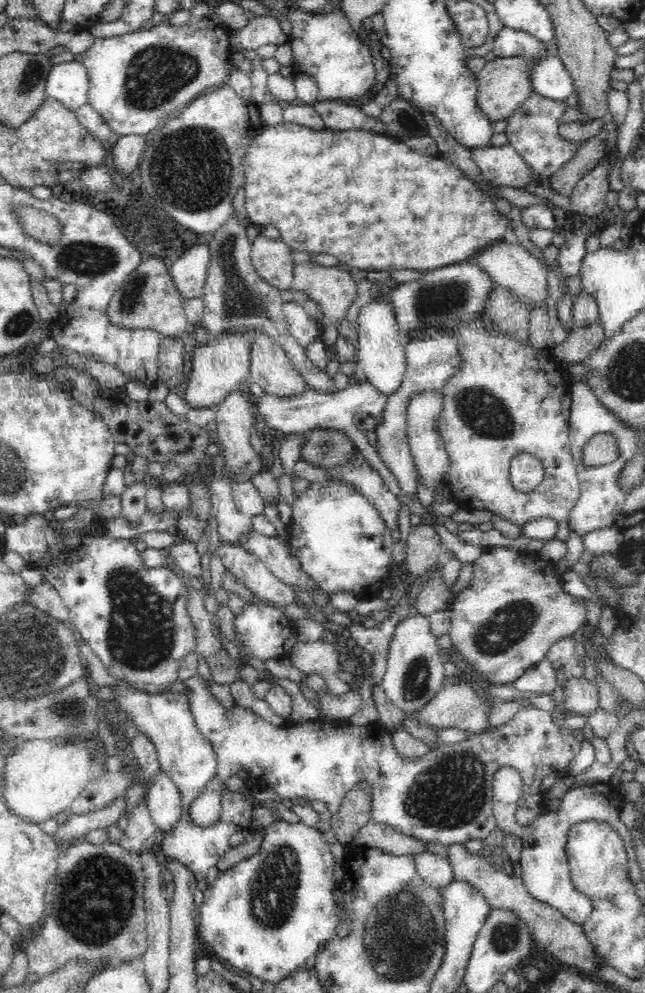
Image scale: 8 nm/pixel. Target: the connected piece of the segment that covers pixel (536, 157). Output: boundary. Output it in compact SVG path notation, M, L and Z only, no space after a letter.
M534 93L516 109L510 118L507 118L504 134L508 137L508 144L512 145L525 162L529 163L529 167L536 176L548 178L556 174L560 167L572 160L578 148L583 146L582 141L565 140L558 132L563 125L560 123L560 118L568 108L566 99L555 101Z

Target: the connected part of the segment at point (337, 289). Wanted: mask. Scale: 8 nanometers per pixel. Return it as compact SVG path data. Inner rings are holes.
M294 262L294 280L292 280L292 290L294 292L307 293L312 302L316 302L324 314L322 317L326 318L324 324L326 326L319 326L321 330L320 340L324 343L326 348L332 347L340 338L338 335L338 322L342 320L346 314L346 310L350 308L352 300L358 294L356 288L357 282L350 275L348 271L340 269L338 266L325 267L316 263L297 263Z

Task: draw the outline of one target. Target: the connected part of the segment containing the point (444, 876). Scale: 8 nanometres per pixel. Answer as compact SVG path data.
M424 852L415 856L418 875L430 887L442 889L454 880L454 872L450 862L440 854Z

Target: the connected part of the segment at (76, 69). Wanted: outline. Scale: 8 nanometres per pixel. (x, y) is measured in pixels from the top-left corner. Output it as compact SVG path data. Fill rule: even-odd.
M77 61L53 65L46 78L46 94L70 111L87 103L89 92L88 69Z

